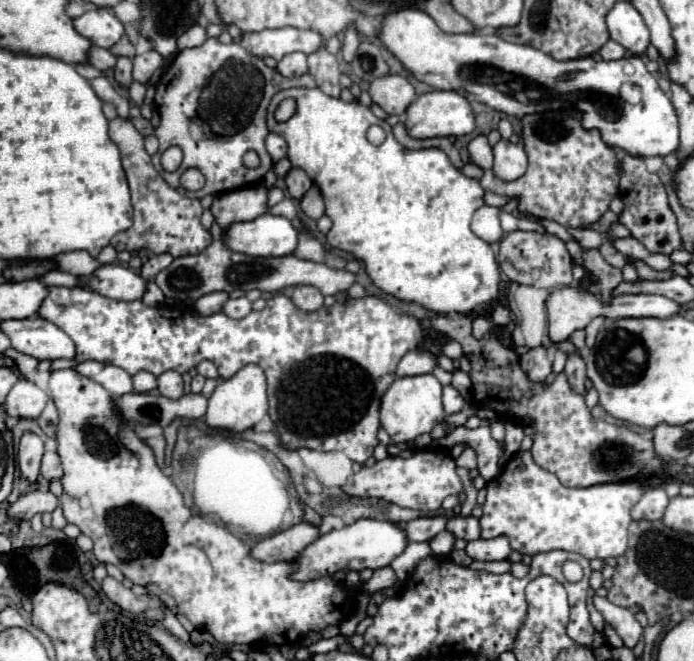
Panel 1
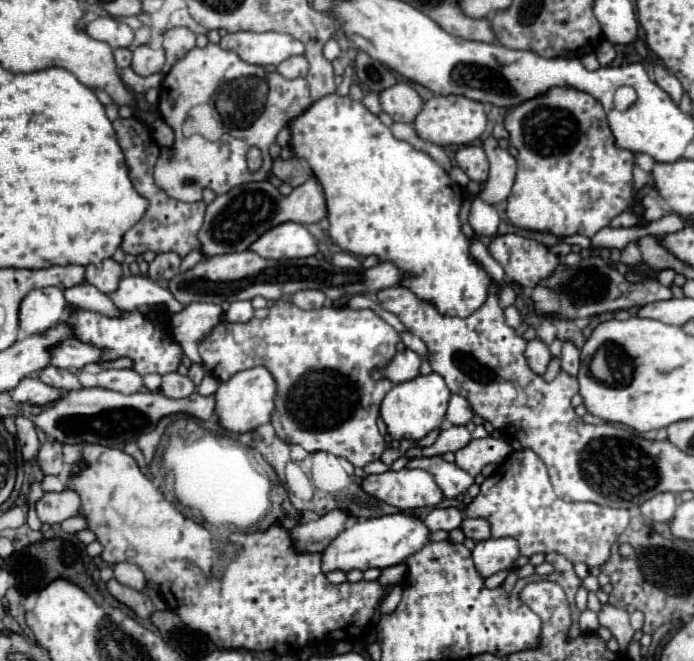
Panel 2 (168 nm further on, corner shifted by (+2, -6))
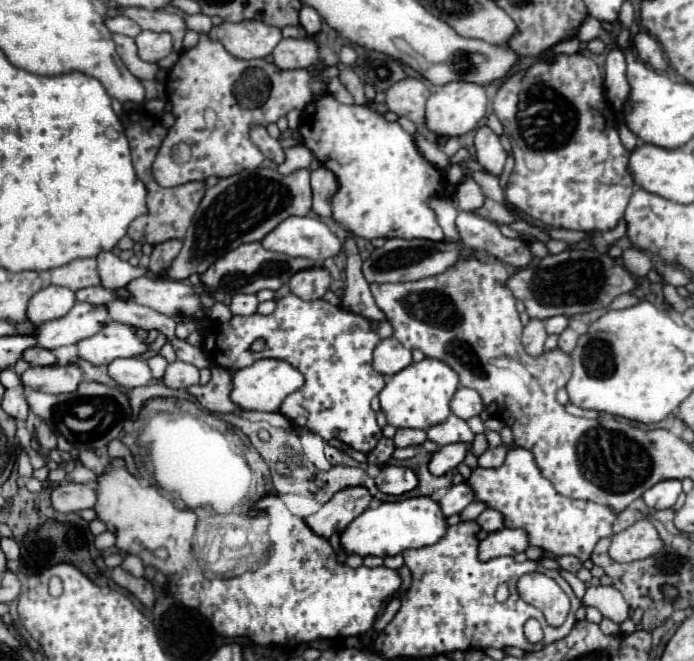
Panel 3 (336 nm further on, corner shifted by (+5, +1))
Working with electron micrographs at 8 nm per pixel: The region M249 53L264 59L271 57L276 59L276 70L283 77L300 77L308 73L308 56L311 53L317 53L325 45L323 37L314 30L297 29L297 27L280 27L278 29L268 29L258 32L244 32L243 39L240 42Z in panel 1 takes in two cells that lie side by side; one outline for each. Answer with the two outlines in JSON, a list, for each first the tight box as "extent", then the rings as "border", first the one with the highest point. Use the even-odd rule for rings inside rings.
[{"extent":[240,26,325,61],"border":[[[285,26],[266,31],[244,32],[240,45],[255,57],[271,57],[280,61],[289,53],[301,52],[308,56],[317,53],[325,42],[317,31]]]},{"extent":[276,52,308,78],"border":[[[301,52],[289,53],[277,61],[276,70],[283,77],[292,78],[300,77],[308,73],[308,55]]]}]

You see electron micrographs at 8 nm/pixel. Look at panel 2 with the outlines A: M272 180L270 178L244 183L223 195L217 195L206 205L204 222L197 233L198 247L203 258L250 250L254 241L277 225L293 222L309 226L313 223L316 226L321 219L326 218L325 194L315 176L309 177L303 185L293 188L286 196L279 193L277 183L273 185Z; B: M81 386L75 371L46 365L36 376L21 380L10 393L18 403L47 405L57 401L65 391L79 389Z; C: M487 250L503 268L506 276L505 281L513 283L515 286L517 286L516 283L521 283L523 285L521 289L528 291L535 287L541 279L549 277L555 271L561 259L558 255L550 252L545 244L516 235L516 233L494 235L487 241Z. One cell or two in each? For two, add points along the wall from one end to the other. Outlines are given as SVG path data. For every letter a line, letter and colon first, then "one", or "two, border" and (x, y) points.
A: one
B: two, border (35, 376), (45, 383), (64, 391)
C: one

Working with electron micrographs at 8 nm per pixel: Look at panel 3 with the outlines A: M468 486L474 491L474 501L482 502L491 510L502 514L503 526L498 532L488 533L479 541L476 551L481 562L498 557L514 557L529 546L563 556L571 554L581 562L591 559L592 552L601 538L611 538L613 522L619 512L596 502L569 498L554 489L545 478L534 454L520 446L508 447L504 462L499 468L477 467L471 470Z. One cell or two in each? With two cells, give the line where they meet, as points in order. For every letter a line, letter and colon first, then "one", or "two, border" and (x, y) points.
A: two, border (504, 527), (522, 529), (525, 532), (529, 545)

